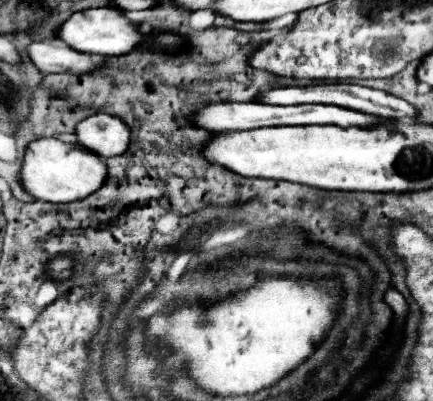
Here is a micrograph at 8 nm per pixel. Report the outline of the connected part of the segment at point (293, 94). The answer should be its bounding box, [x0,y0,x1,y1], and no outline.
[256,84,416,120]

